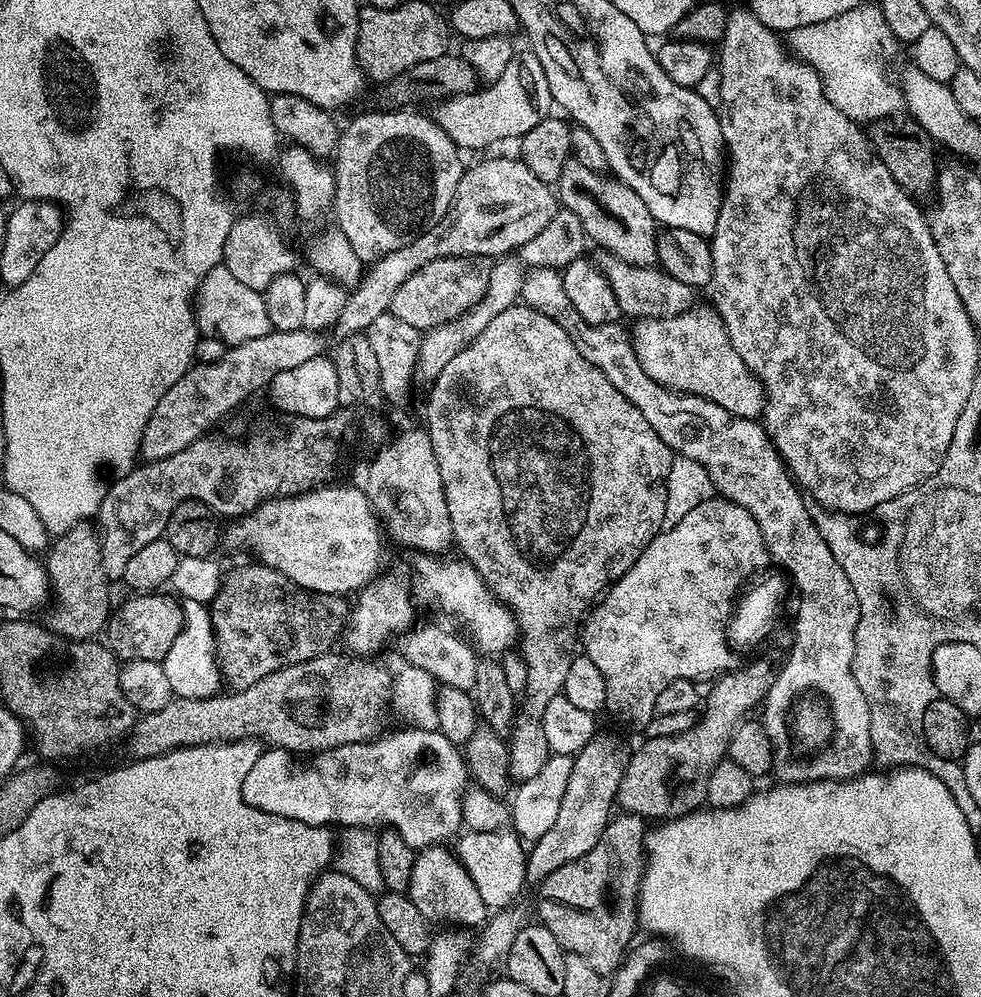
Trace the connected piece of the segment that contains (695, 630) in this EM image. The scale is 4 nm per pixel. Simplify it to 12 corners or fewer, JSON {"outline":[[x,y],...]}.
{"outline":[[725,498],[661,530],[583,651],[643,730],[670,682],[728,664],[728,596],[767,553]]}

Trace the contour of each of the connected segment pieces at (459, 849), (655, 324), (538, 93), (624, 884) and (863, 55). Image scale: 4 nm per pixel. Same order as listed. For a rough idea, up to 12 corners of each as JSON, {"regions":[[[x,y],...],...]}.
{"regions":[[[465,831],[454,851],[482,902],[507,908],[526,887],[515,831]],[[716,309],[630,328],[663,388],[759,417],[764,388]],[[531,50],[474,92],[441,99],[436,125],[461,150],[525,136],[550,114]],[[646,820],[538,884],[539,923],[611,977],[638,932]],[[875,3],[786,33],[851,120],[901,111]]]}

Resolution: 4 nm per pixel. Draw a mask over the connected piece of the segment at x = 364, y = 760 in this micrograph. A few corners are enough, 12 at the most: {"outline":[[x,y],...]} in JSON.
{"outline":[[439,730],[265,749],[252,808],[387,826],[419,850],[461,831],[464,753]]}

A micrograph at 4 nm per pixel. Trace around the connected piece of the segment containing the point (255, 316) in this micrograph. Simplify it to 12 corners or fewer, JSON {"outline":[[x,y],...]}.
{"outline":[[215,264],[196,326],[224,346],[273,331],[267,299]]}

